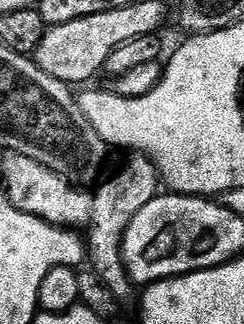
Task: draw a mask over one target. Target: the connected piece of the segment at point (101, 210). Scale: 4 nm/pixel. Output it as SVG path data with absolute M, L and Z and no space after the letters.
M142 155L128 157L131 158L99 190L94 190L93 215L85 233L86 240L89 242L90 268L120 299L126 299L131 289L133 290L131 276L127 274L127 268L123 262L125 231L129 231L133 219L137 219L137 211L141 211L145 203L149 203L161 193L159 189L161 174L155 163Z

